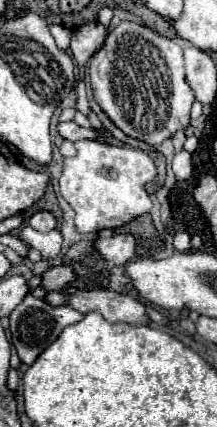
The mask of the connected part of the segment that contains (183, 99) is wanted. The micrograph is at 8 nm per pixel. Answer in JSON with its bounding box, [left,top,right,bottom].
[89,22,195,146]

